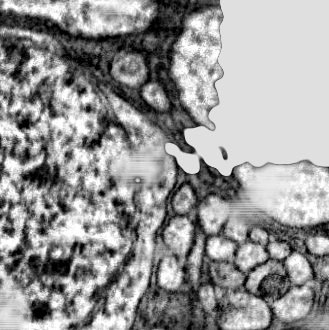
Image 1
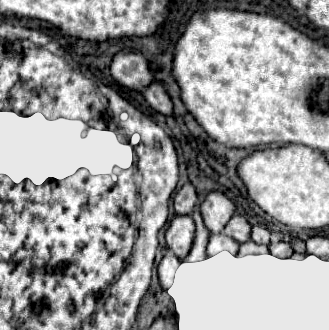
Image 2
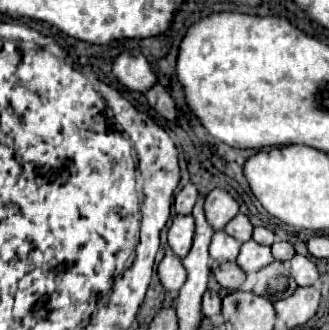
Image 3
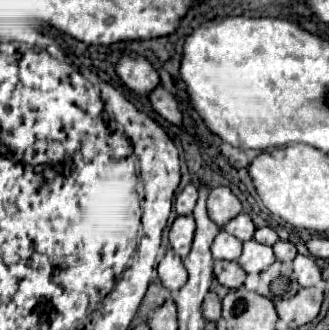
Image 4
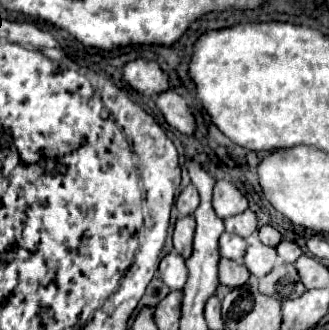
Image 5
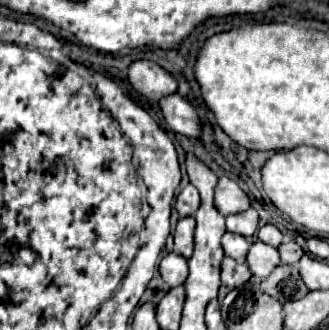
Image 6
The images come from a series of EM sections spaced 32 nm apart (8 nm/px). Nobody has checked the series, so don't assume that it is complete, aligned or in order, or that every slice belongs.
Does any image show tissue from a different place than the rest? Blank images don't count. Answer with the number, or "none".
none

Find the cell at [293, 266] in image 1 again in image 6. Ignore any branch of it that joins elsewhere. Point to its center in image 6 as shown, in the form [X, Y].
[316, 275]

